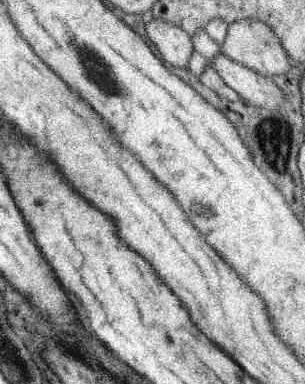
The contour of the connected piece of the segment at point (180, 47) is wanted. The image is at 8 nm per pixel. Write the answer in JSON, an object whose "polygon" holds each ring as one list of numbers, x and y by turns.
{"polygon":[[150,17,146,32,166,62,176,67,188,66,194,48,187,32,177,25,153,17]]}

